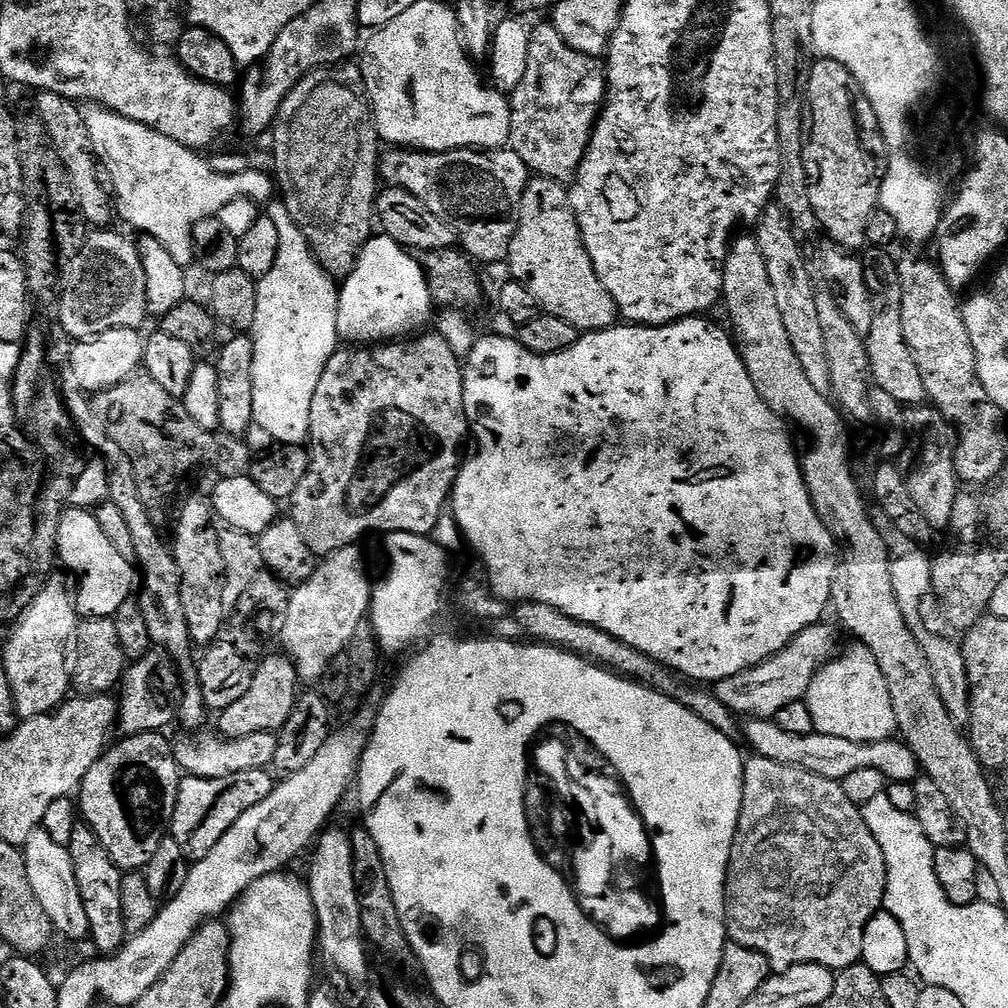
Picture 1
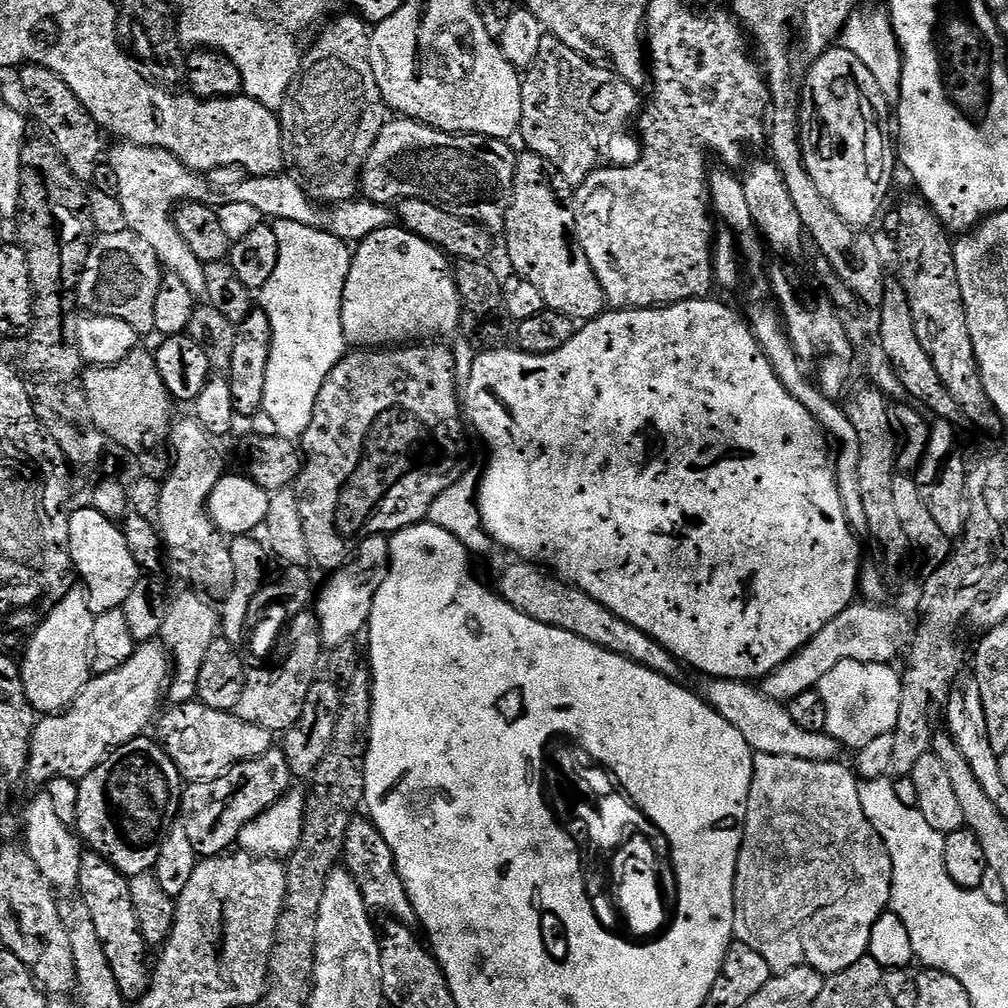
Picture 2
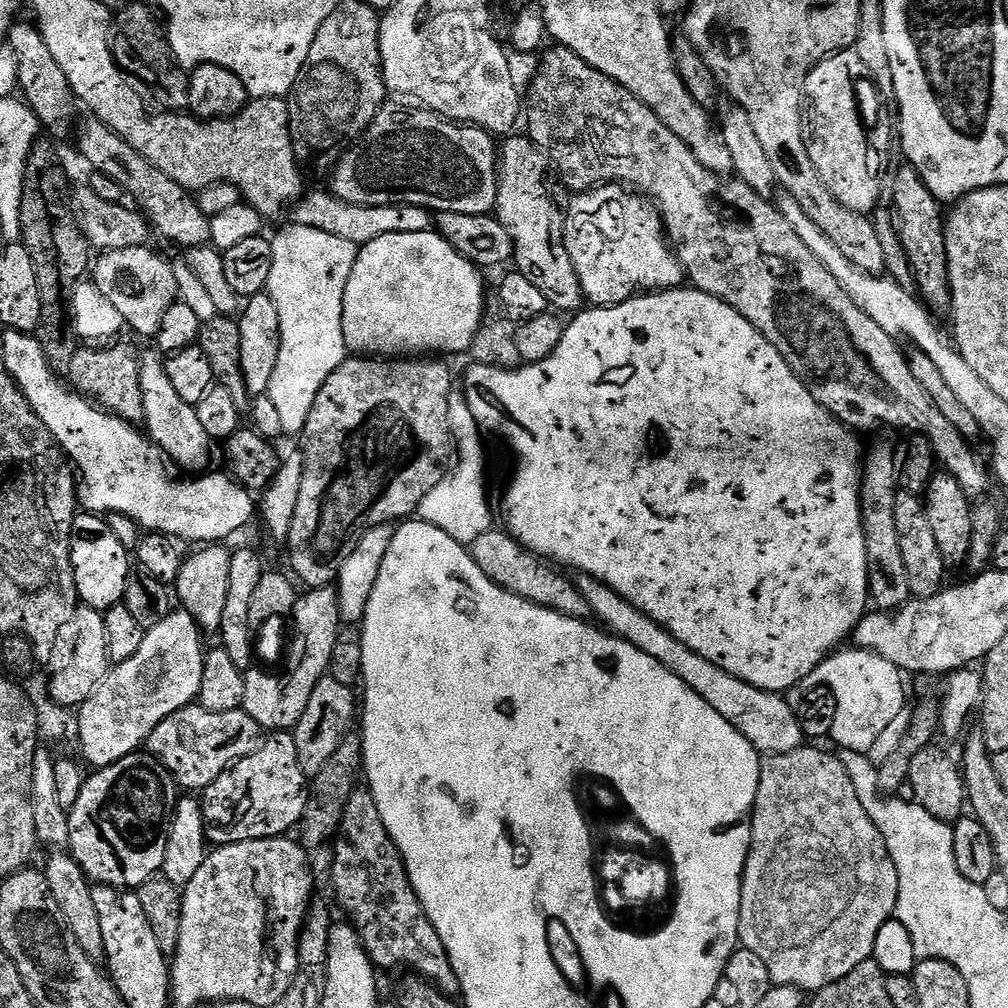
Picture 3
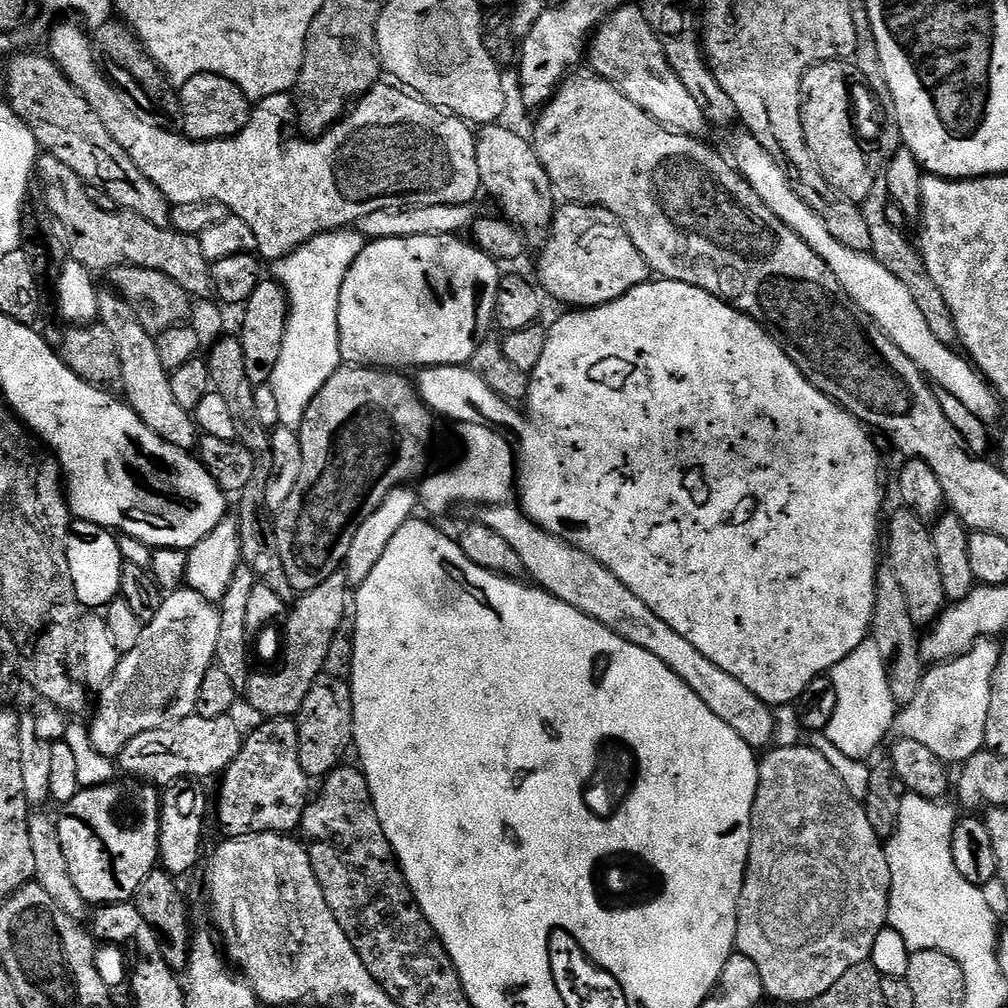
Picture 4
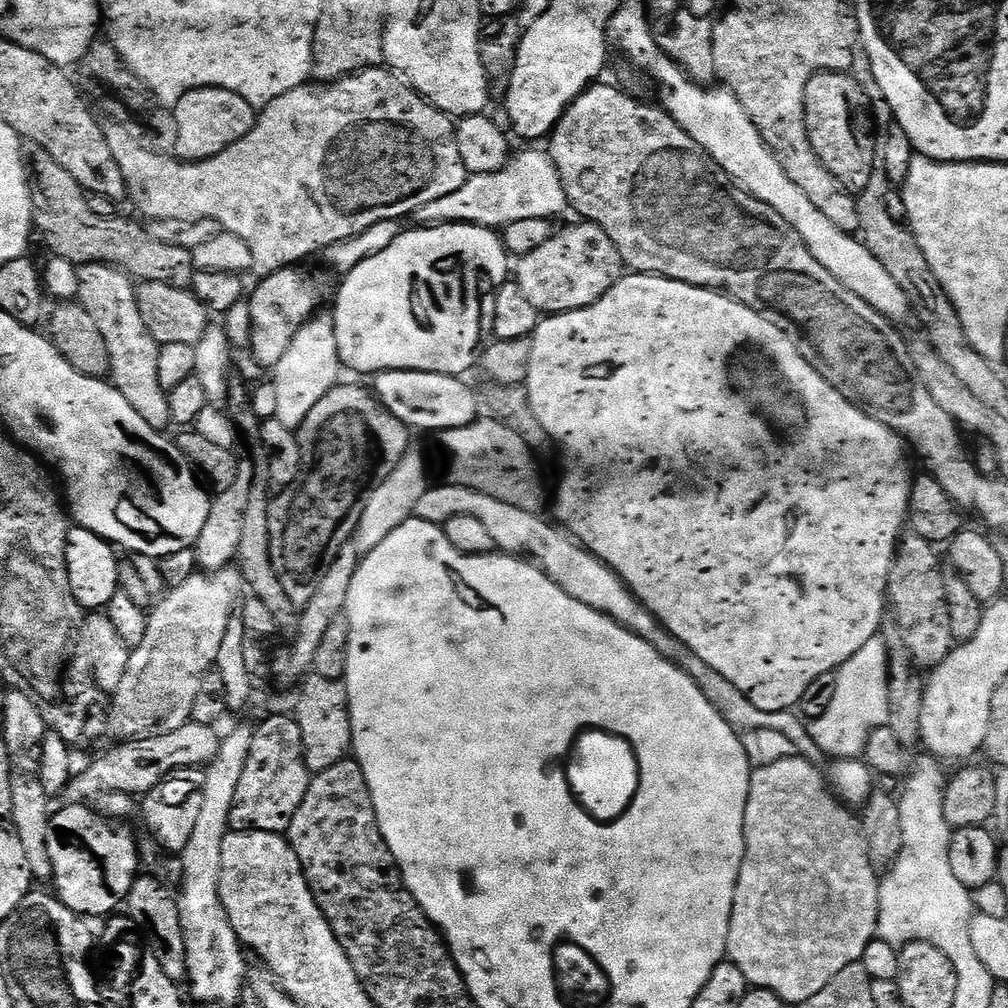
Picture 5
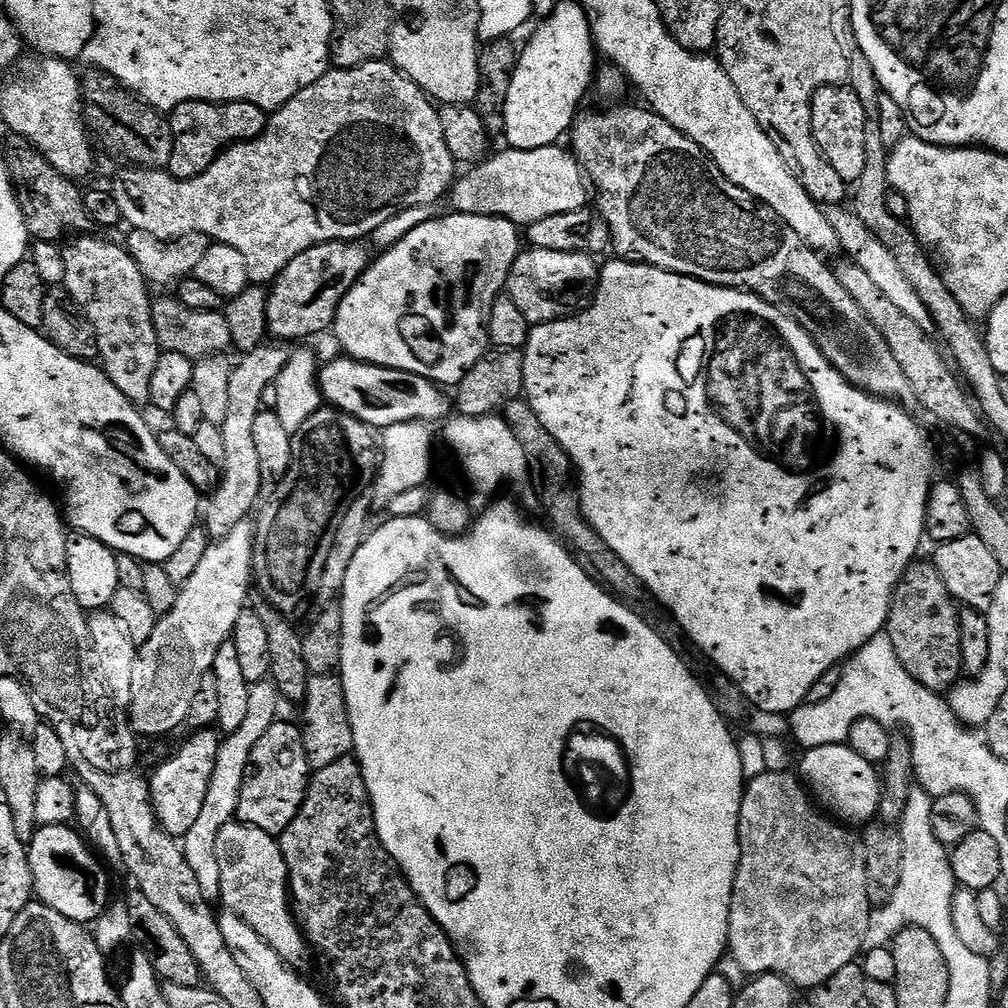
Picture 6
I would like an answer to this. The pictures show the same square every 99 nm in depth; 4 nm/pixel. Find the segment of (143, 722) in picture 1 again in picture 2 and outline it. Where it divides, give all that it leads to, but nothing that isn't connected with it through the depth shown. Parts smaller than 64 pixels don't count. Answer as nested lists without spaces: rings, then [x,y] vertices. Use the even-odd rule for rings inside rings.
[[[196,590],[189,591],[182,593],[177,600],[175,597],[169,603],[168,613],[162,622],[162,630],[159,634],[159,639],[170,646],[170,656],[174,661],[174,671],[171,673],[170,683],[166,688],[167,699],[172,699],[173,705],[191,704],[197,699],[196,683],[206,650],[210,650],[210,646],[218,639],[218,633],[222,628],[222,616],[217,605],[215,608],[207,600],[209,598],[207,595]]]

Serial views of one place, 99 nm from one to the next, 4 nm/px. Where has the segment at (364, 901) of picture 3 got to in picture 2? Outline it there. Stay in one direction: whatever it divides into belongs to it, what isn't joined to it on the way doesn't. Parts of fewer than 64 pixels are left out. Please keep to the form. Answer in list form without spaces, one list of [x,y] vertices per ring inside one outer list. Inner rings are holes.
[[[354,818],[346,830],[342,853],[343,867],[347,868],[348,873],[358,882],[358,890],[369,910],[376,911],[377,908],[378,911],[385,912],[388,918],[396,922],[411,921],[414,916],[412,903],[396,869],[396,860],[392,857],[392,848],[382,838],[380,829],[372,823],[371,819],[363,819]]]

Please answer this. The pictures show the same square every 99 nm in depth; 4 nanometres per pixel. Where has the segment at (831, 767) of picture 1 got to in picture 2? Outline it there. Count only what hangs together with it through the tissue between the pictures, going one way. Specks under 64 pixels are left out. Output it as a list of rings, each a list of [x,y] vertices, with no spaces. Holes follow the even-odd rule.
[[[708,678],[703,681],[703,699],[707,700],[709,706],[717,712],[746,742],[751,746],[753,753],[778,754],[779,756],[789,756],[790,758],[806,758],[810,762],[826,762],[836,760],[842,745],[828,735],[827,732],[811,732],[802,730],[790,718],[787,707],[781,701],[769,700],[765,697],[759,687],[748,685],[737,680],[717,680]]]

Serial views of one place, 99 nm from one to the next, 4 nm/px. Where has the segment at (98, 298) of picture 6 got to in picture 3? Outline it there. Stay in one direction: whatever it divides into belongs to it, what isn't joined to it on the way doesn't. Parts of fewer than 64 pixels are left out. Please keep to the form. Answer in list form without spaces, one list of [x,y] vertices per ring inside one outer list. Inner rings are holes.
[[[143,351],[139,357],[139,386],[142,388],[145,431],[173,465],[178,464],[188,474],[203,473],[209,469],[207,466],[212,441],[203,429],[202,422],[198,420],[195,407],[175,393],[174,386],[166,375],[163,357],[157,351],[151,351]]]

